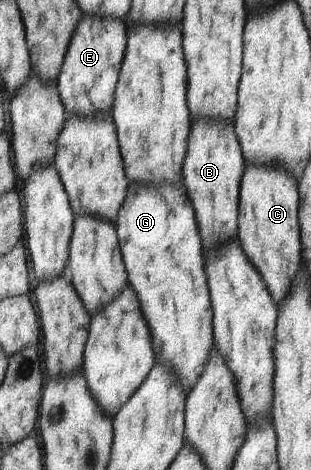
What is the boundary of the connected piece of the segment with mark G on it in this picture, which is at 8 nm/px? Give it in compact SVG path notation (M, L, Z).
M167 182L157 187L139 183L131 184L127 200L119 213L116 229L128 270L128 282L141 296L141 310L152 330L156 360L168 363L168 366L176 372L180 382L184 383L184 388L190 393L205 372L216 342L203 239L196 219L196 210L188 197L184 182Z

